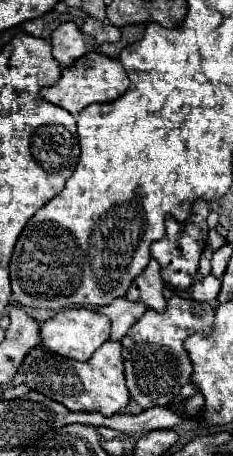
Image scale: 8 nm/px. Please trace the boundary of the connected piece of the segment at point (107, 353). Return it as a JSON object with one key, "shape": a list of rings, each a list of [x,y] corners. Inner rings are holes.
{"shape":[[[106,340],[90,360],[78,362],[78,360],[54,354],[46,350],[42,344],[38,344],[26,354],[18,374],[22,374],[24,384],[30,390],[36,390],[52,398],[74,412],[84,410],[84,412],[100,412],[104,416],[110,416],[110,414],[118,414],[128,404],[128,398],[130,398],[126,380],[124,380],[124,364],[122,364],[120,352],[122,352],[120,342]]]}

